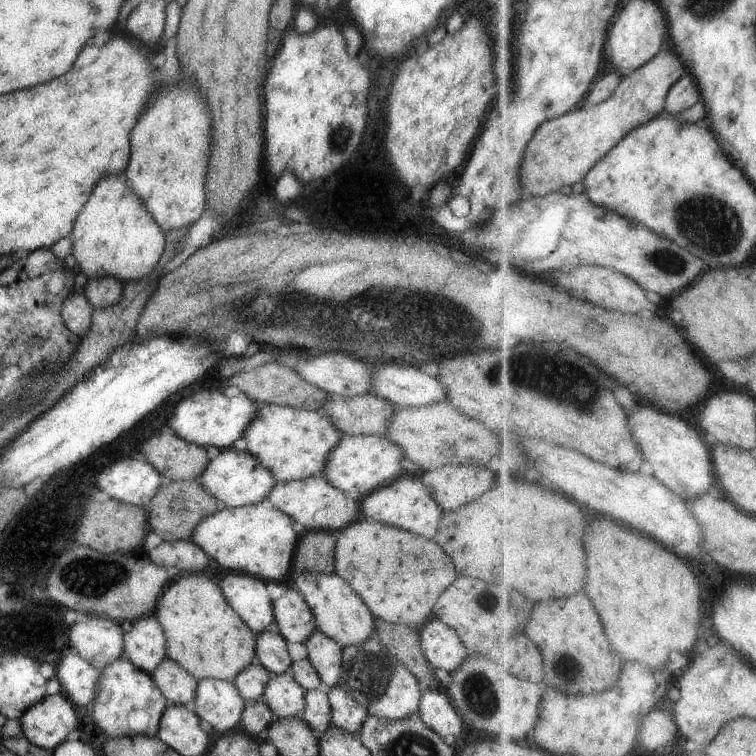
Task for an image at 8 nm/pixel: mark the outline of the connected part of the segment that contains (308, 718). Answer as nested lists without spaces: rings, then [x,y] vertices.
[[[325,689],[307,691],[304,702],[306,702],[306,706],[304,706],[300,718],[320,736],[324,730],[328,730],[332,725],[332,709]]]

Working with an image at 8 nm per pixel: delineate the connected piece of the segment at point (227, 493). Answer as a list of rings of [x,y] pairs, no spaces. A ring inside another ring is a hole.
[[[239,446],[222,449],[216,458],[210,460],[199,481],[202,488],[224,507],[260,504],[264,498],[268,498],[277,484],[272,472],[264,464],[260,464],[258,458],[240,450]]]

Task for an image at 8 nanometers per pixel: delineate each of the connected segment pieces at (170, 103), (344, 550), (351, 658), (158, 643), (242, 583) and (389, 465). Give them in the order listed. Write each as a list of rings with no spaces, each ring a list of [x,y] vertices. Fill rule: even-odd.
[[[182,82],[168,90],[162,88],[160,98],[152,104],[152,108],[148,112],[144,112],[144,118],[140,118],[140,124],[134,126],[136,130],[132,130],[132,134],[130,134],[132,154],[130,154],[130,164],[126,170],[128,184],[165,233],[176,230],[176,228],[184,228],[184,226],[196,222],[204,214],[206,160],[208,160],[208,146],[210,146],[210,134],[208,134],[210,122],[208,120],[210,118],[208,118],[202,98],[196,94],[194,88],[190,88],[190,84]]]
[[[354,522],[336,532],[336,552],[334,555],[335,573],[346,580],[346,584],[362,598],[362,602],[370,608],[370,612],[384,622],[402,624],[416,630],[432,620],[432,608],[438,596],[456,580],[459,575],[454,570],[452,560],[444,554],[444,550],[428,538],[398,530],[394,526],[376,524],[376,522]]]
[[[375,635],[360,646],[342,648],[342,672],[339,686],[369,714],[384,720],[402,720],[417,712],[423,690],[416,676],[389,654]]]
[[[153,613],[132,622],[132,630],[124,634],[123,656],[150,675],[167,657],[165,644],[164,631]]]
[[[230,572],[218,584],[228,604],[257,635],[271,628],[275,621],[273,600],[270,599],[266,583],[248,573]]]
[[[345,435],[343,438],[340,438],[338,446],[334,446],[334,450],[332,450],[332,454],[330,454],[322,474],[326,476],[326,480],[334,488],[338,488],[342,492],[357,492],[367,495],[376,488],[384,488],[384,486],[392,484],[402,474],[407,473],[400,466],[403,457],[402,448],[386,437],[376,435]]]

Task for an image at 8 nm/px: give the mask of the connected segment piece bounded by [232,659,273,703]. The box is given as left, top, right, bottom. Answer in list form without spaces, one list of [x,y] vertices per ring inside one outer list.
[[[255,659],[253,662],[250,662],[244,670],[240,670],[240,674],[238,674],[232,682],[245,702],[250,703],[262,699],[266,685],[272,677],[272,672],[266,670],[266,668]]]

